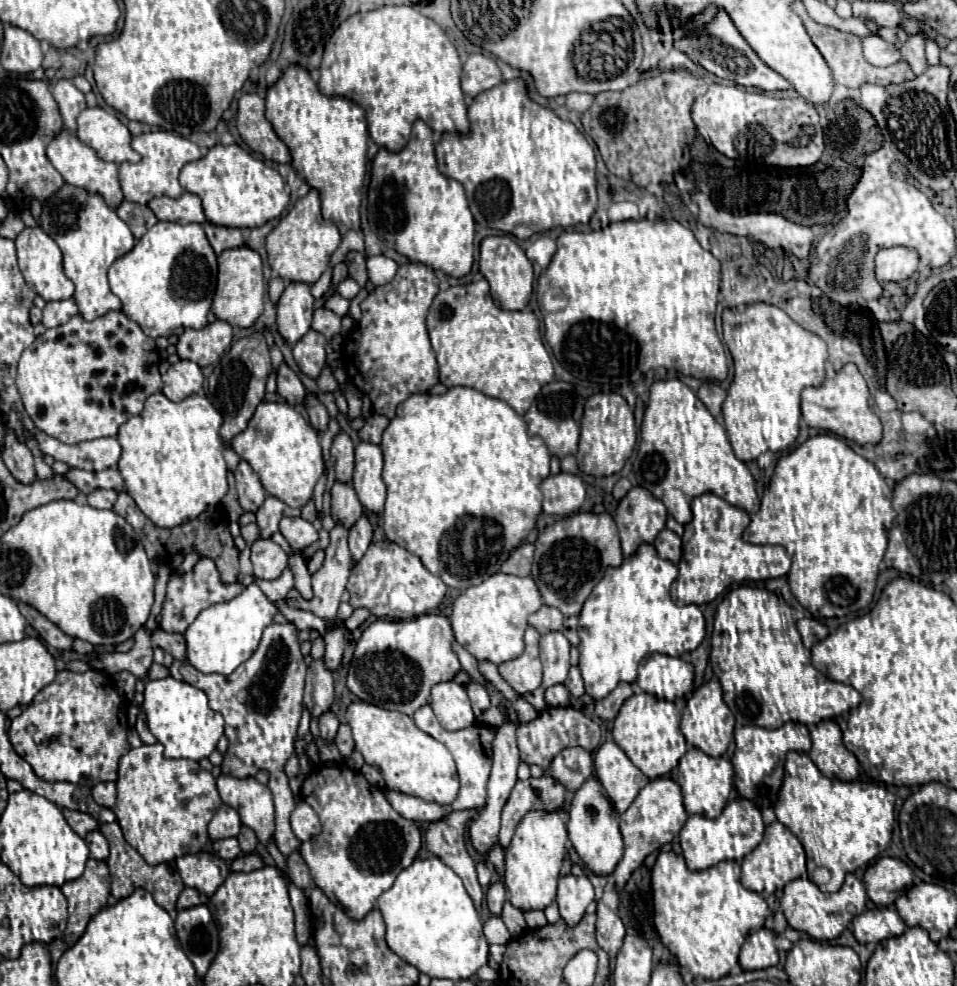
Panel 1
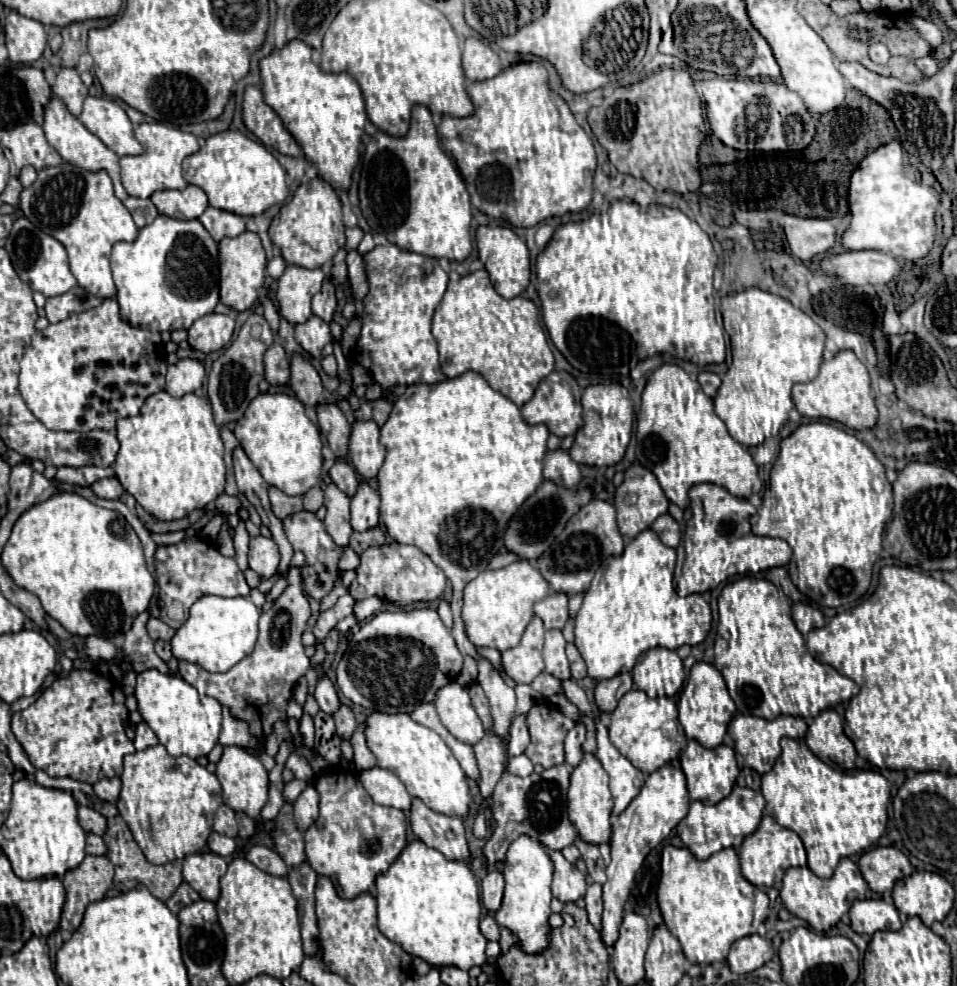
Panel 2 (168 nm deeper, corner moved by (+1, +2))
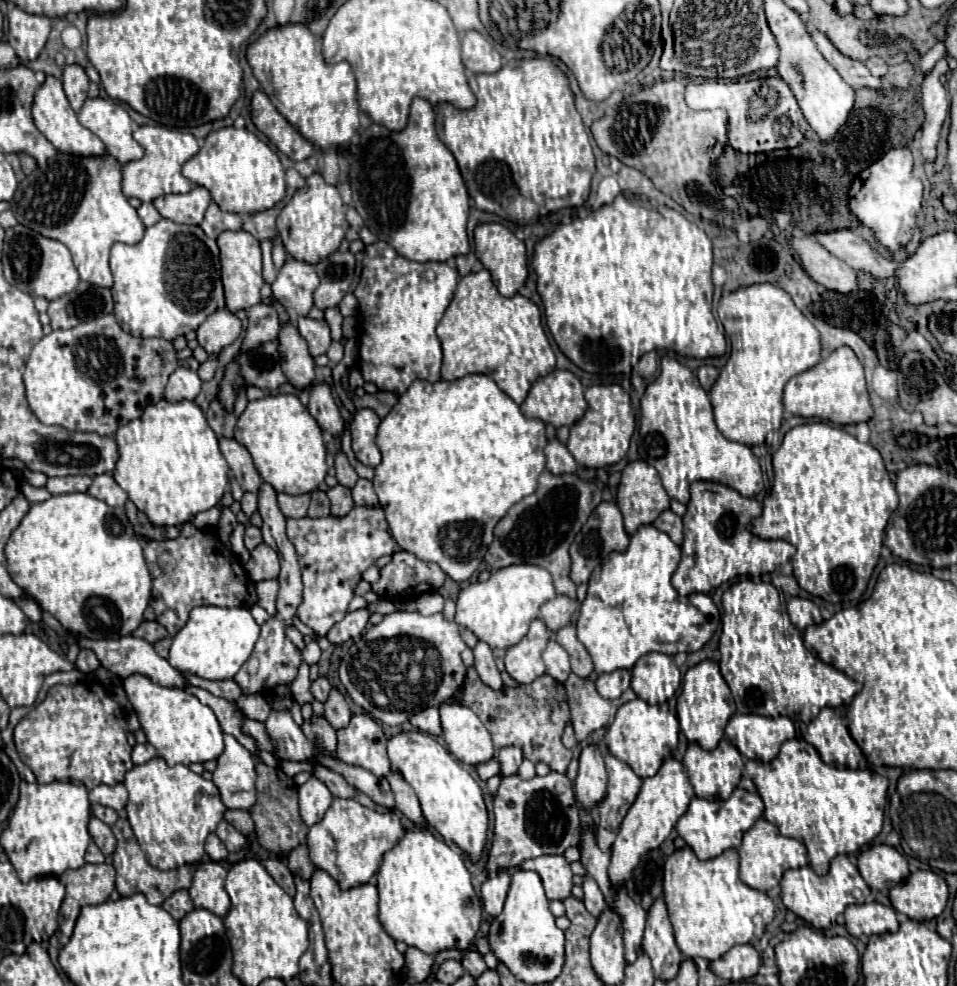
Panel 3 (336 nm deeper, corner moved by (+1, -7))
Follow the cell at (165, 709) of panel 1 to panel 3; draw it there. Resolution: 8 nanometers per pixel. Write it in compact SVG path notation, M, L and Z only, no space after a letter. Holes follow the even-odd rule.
M134 674L122 682L130 704L134 706L140 726L148 738L148 742L158 750L158 756L166 760L166 764L194 764L216 760L224 750L224 734L214 716L214 712L200 704L196 696L188 694L182 688L166 688L154 684L150 678Z

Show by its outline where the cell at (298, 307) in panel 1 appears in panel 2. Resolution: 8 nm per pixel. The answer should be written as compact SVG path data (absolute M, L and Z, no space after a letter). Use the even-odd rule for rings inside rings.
M288 265L276 287L280 315L294 325L304 323L312 315L310 301L318 293L318 287L322 287L324 277L326 275L320 267L306 269L300 265Z

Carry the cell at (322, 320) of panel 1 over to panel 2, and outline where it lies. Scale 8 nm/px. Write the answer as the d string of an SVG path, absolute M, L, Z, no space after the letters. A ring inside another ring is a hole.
M326 277L322 283L322 289L312 297L312 313L326 319L326 323L332 321L336 311L336 283Z

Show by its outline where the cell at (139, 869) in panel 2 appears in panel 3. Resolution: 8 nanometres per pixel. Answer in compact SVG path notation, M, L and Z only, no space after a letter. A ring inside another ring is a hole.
M124 816L118 818L118 822L112 826L112 832L118 840L116 850L112 854L112 864L116 868L116 890L120 892L120 896L132 896L134 892L142 892L148 898L150 904L162 904L176 890L182 890L182 888L190 886L190 882L192 882L192 868L190 866L182 866L182 868L174 868L174 870L164 872L164 870L152 868L146 862L146 856L140 850L138 842L134 838L134 832L132 832L132 828L130 828L130 824Z

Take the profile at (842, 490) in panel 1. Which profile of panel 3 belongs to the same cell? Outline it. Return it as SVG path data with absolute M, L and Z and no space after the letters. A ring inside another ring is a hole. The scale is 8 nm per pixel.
M814 422L814 424L806 424L806 426L804 424L796 426L796 428L786 432L786 436L782 440L782 446L774 454L774 484L772 484L770 494L764 499L762 516L752 522L752 532L758 538L764 538L764 540L786 540L792 546L796 546L792 566L794 566L794 576L796 576L802 590L806 590L812 596L820 596L822 600L832 602L832 604L856 604L856 602L860 602L860 598L862 598L862 594L868 586L868 580L872 576L872 570L878 564L884 530L886 530L886 524L888 524L888 520L890 520L890 516L896 508L898 508L898 496L896 496L894 484L890 482L890 476L884 468L880 452L876 448L872 448L870 444L860 444L854 436L850 436L842 428L836 428L836 426L830 426L830 424L824 424L824 422Z

